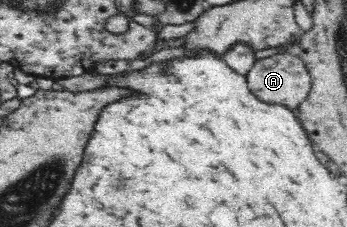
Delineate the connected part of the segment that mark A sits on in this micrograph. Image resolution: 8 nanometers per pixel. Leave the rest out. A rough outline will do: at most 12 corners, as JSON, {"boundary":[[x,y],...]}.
{"boundary":[[296,54],[256,60],[246,74],[257,99],[301,105],[312,85]]}

